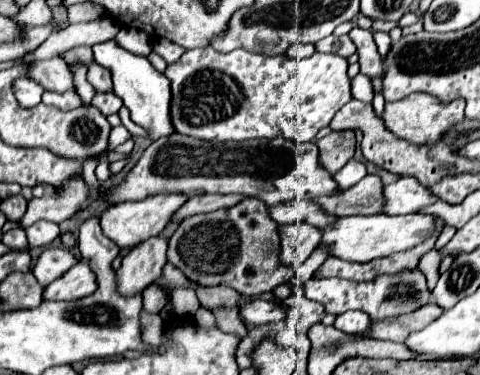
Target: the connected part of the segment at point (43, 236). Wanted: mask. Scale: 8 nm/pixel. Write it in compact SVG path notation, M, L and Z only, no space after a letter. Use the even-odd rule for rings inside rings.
M39 221L39 223L31 225L31 227L27 227L25 233L27 233L29 247L45 247L53 239L59 237L59 225L51 223L51 221Z

